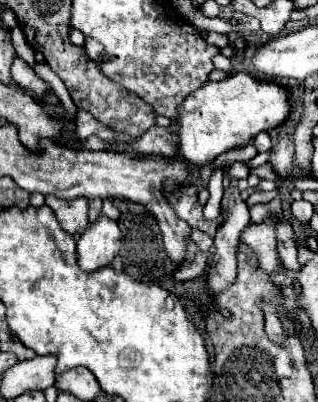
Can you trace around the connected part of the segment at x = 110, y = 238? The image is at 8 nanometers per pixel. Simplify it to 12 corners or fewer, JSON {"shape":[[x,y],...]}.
{"shape":[[100,214],[78,238],[80,268],[108,266],[120,250],[116,220]]}

